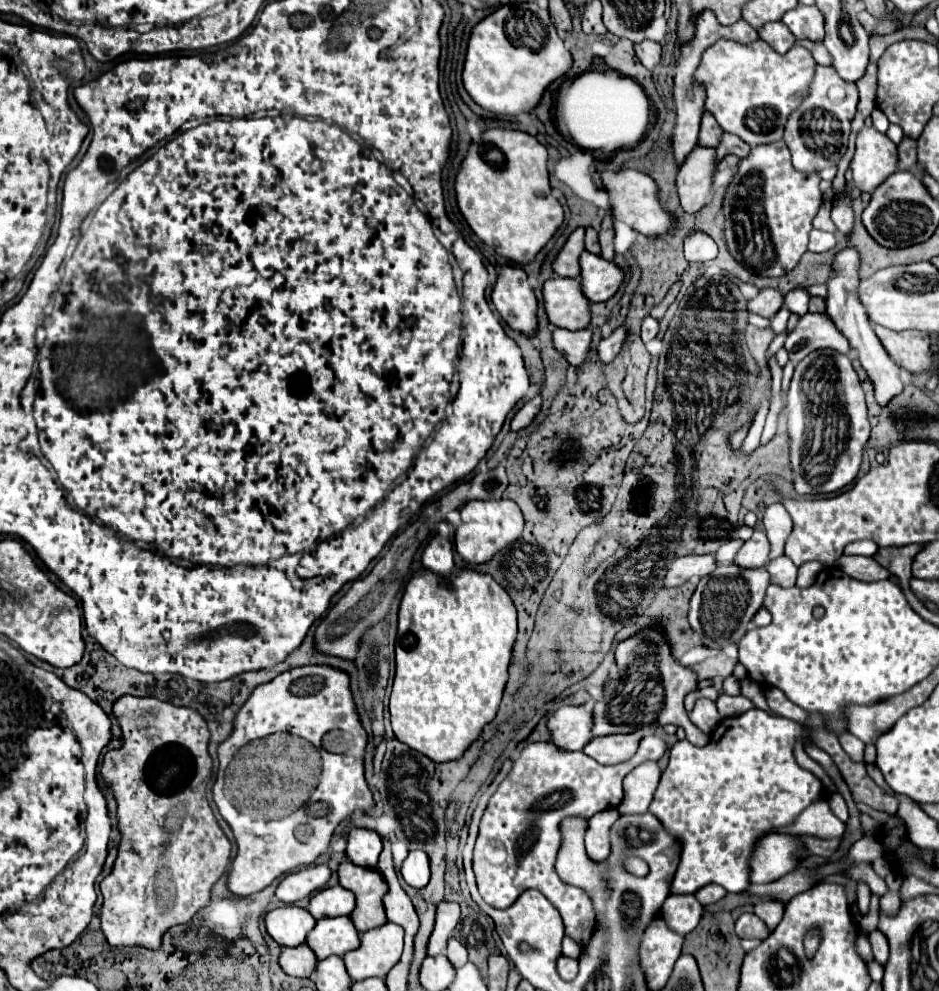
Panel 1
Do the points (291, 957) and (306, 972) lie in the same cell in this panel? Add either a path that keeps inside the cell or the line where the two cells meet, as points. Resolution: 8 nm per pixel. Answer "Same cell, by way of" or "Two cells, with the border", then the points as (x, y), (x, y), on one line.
Same cell, by way of (302, 962)

